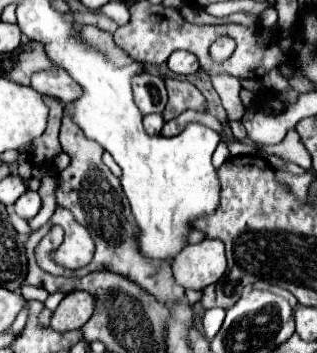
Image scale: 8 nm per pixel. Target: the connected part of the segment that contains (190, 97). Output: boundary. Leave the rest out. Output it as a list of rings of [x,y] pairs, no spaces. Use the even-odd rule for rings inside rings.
[[[167,77],[165,85],[167,85],[167,91],[169,91],[169,103],[163,111],[163,117],[167,121],[181,115],[187,109],[197,109],[197,111],[205,109],[205,97],[201,95],[201,91],[193,83]]]

